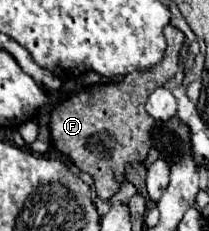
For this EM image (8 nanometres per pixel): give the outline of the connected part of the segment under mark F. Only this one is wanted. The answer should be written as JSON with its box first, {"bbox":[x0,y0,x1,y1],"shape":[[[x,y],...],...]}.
{"bbox":[51,27,183,199],"shape":[[[165,27],[169,47],[159,65],[151,69],[129,73],[121,83],[99,83],[87,91],[71,95],[59,103],[51,115],[51,137],[55,147],[71,157],[71,161],[95,181],[95,191],[101,199],[111,199],[125,181],[125,165],[131,161],[145,161],[151,141],[149,133],[155,119],[145,111],[147,95],[165,85],[177,71],[179,49],[183,45],[183,33],[175,27]]]}

